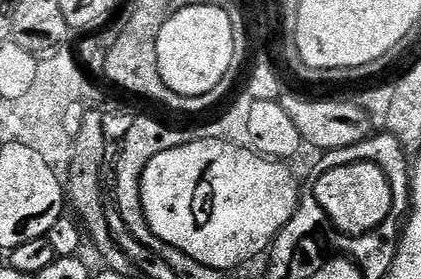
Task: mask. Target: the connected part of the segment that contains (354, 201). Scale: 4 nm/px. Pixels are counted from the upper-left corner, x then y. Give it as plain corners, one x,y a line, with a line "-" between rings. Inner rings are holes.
366,161
356,162
337,171
328,171
319,183
312,186
312,192
331,224
344,228
347,232
375,232
381,220
394,209
394,196
380,167
371,166

